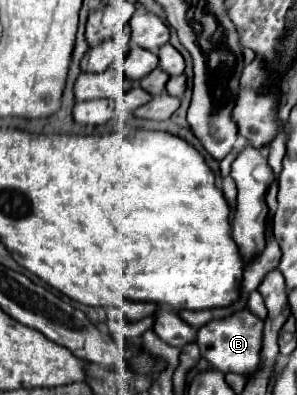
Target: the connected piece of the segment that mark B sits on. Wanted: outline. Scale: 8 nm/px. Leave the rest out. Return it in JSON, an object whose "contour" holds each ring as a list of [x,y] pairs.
{"contour":[[[244,308],[240,312],[234,312],[232,316],[206,322],[198,330],[196,342],[200,346],[202,356],[210,362],[212,368],[218,368],[222,372],[240,372],[240,374],[252,376],[254,368],[258,368],[260,364],[262,328],[264,328],[264,322],[258,316],[254,316],[248,308]]]}

